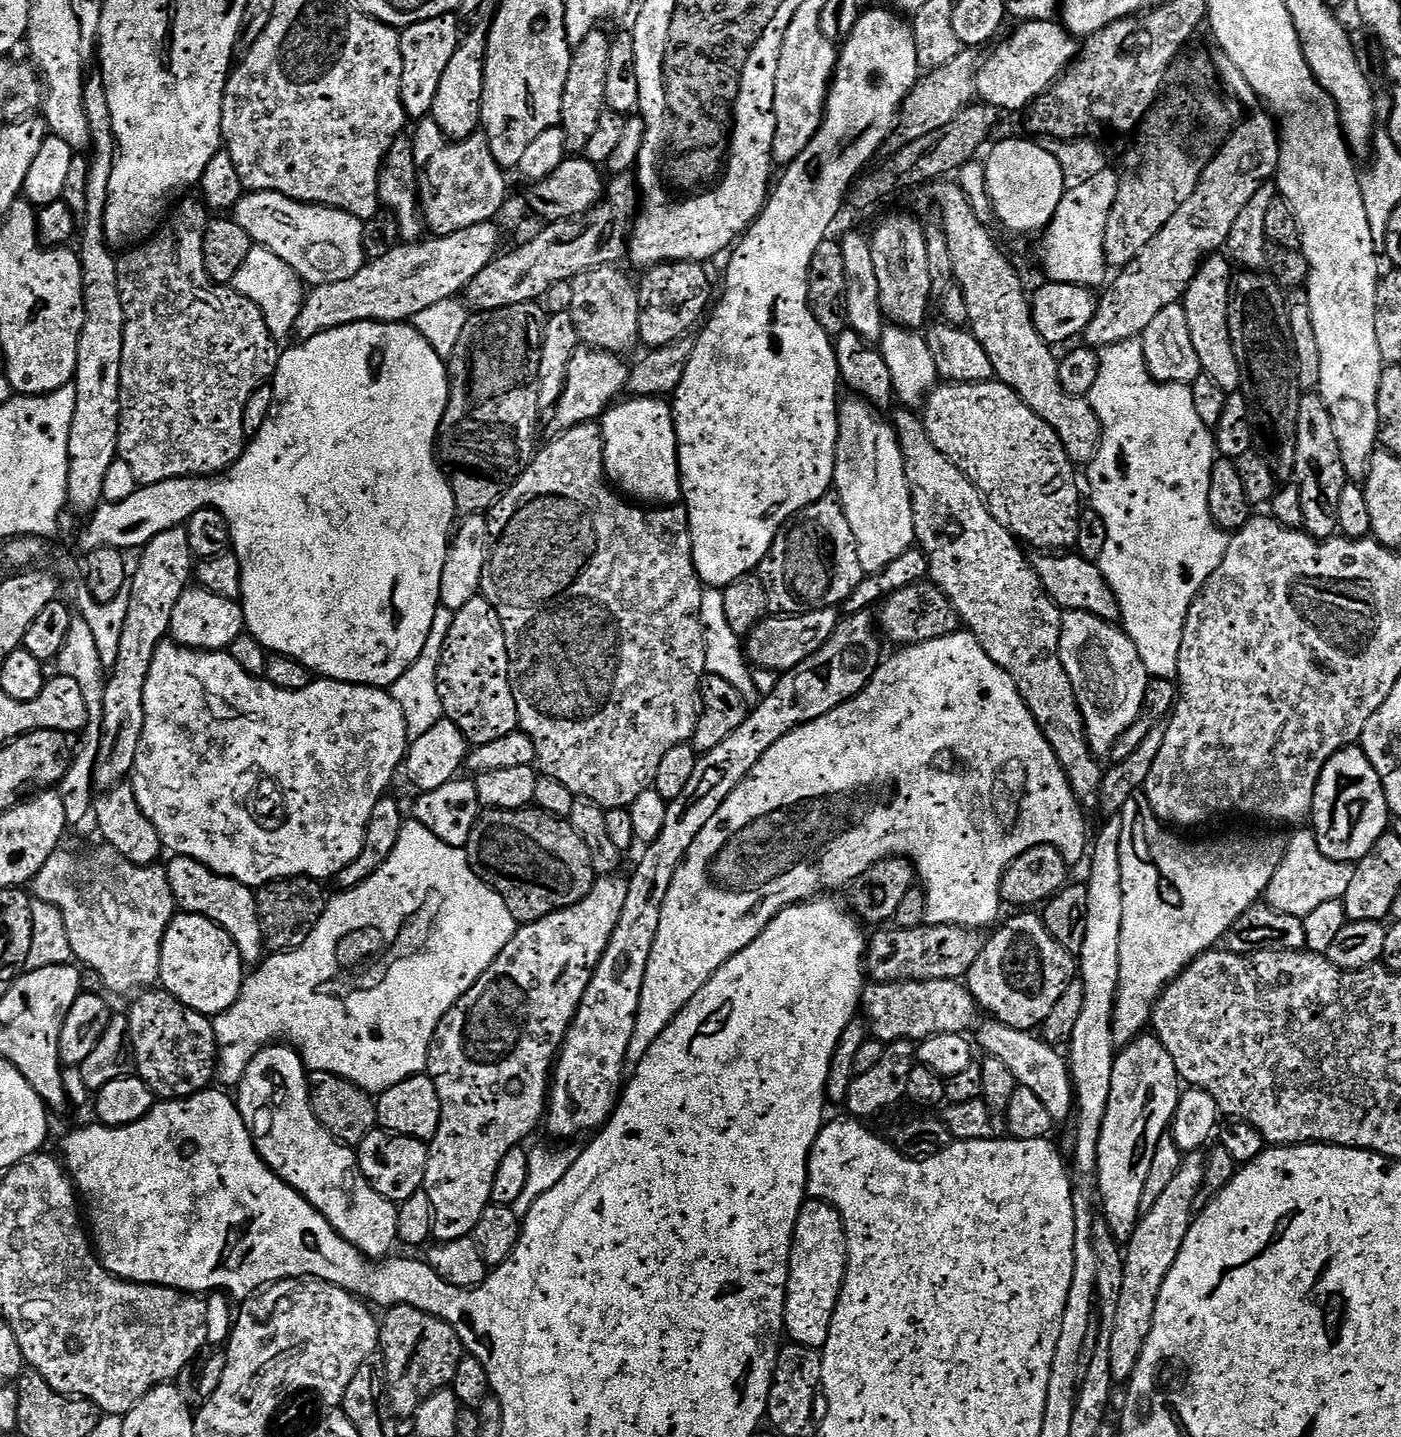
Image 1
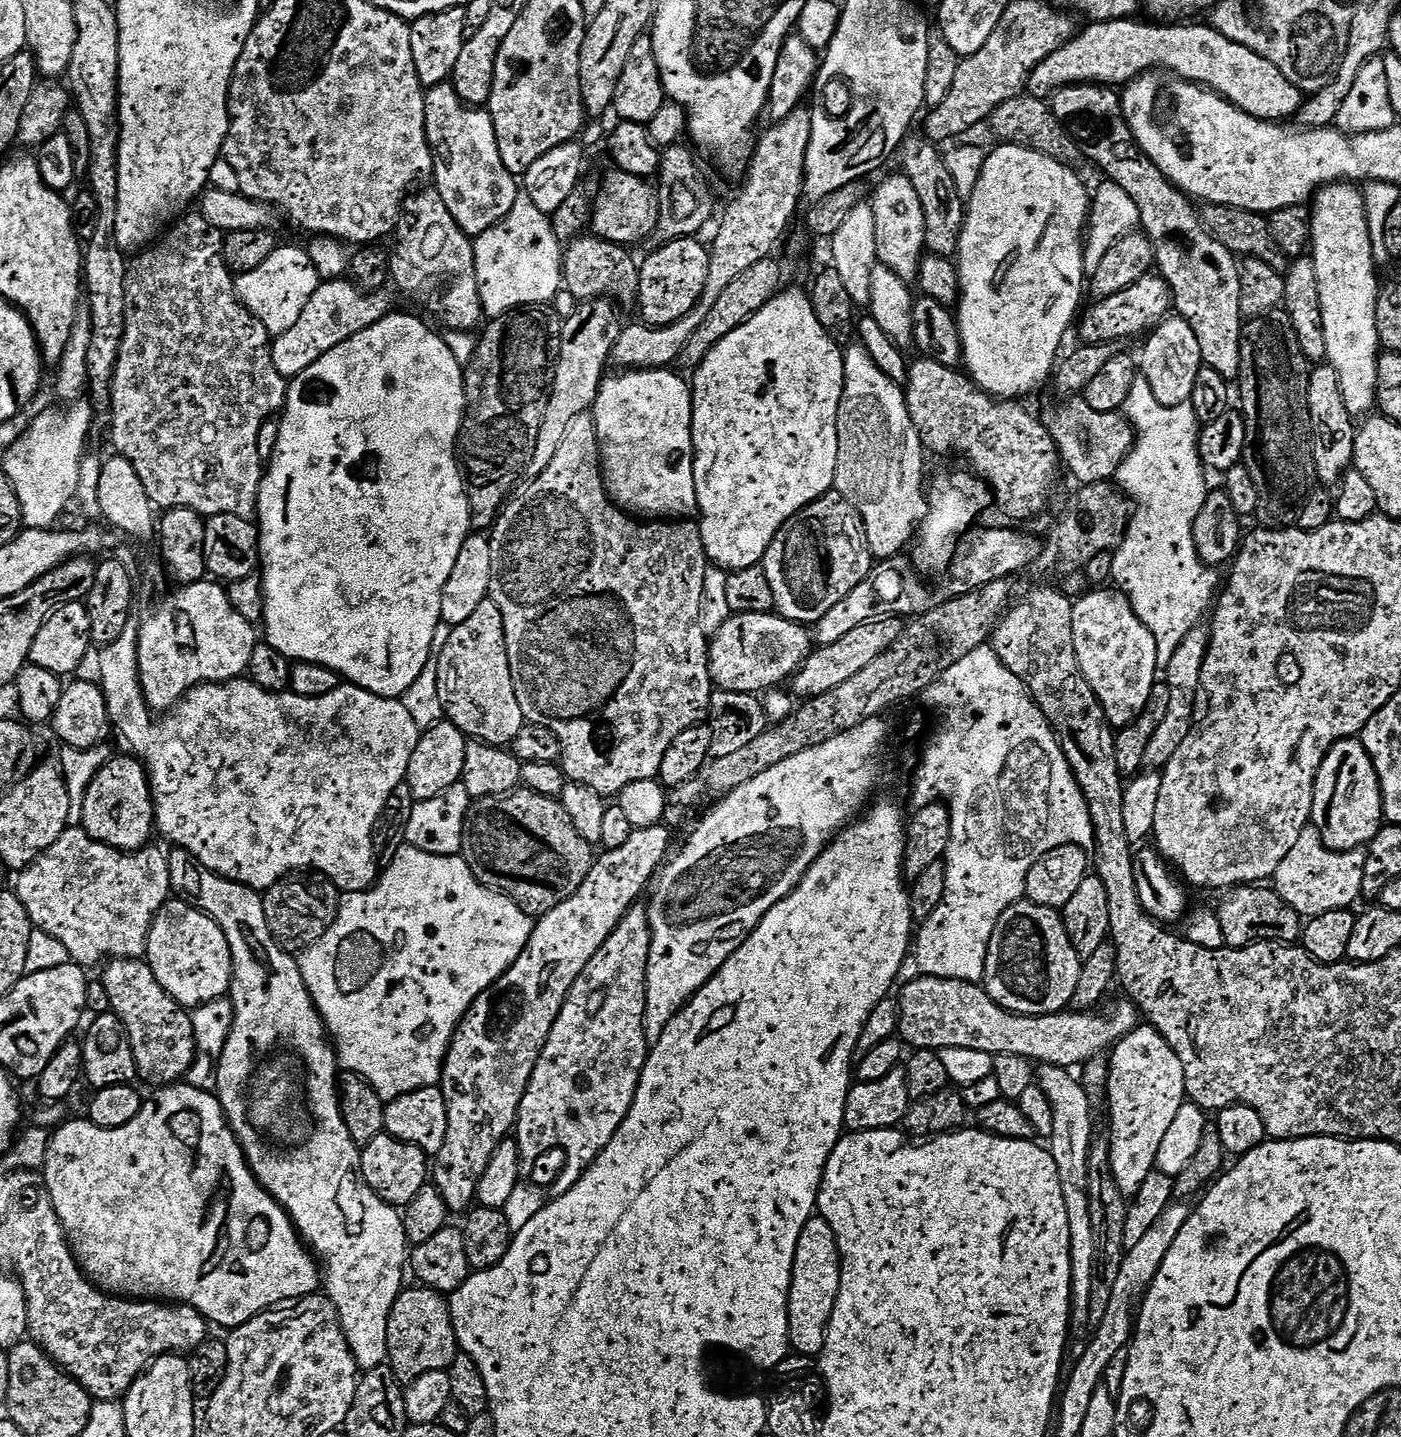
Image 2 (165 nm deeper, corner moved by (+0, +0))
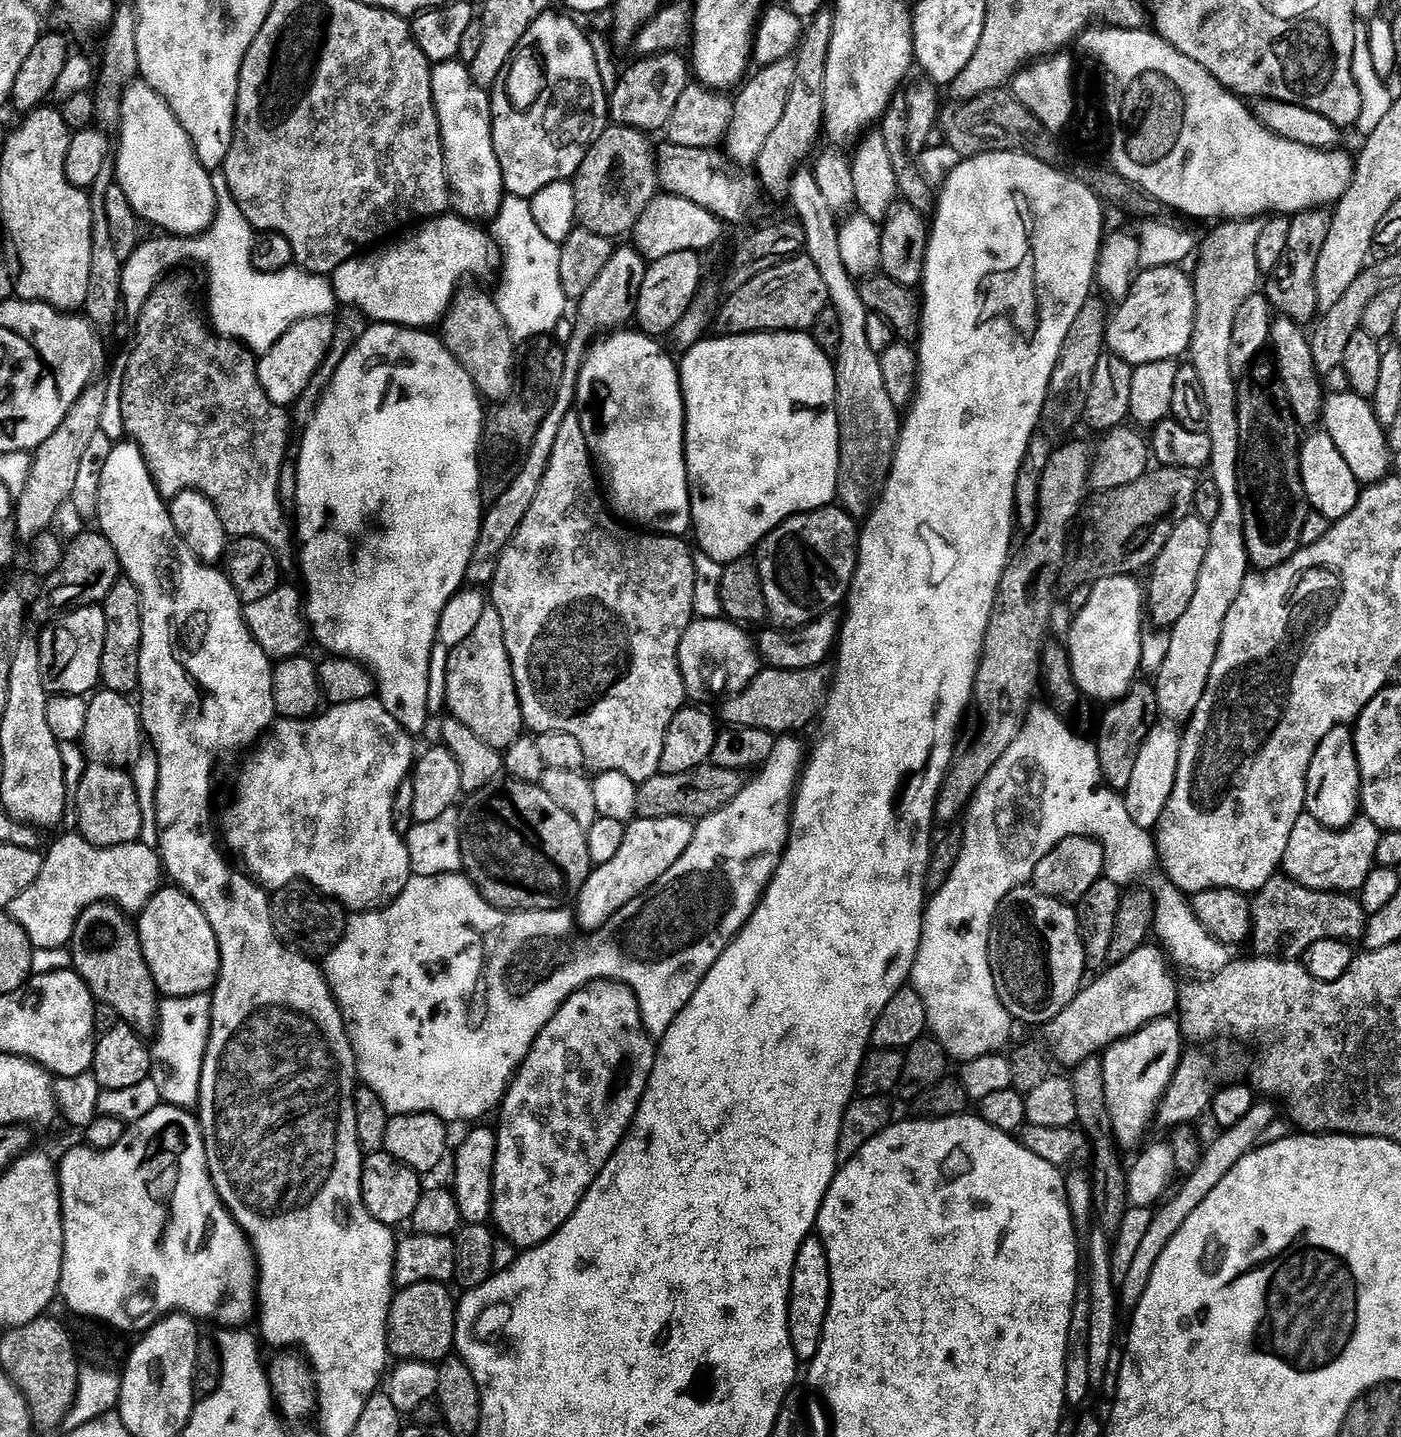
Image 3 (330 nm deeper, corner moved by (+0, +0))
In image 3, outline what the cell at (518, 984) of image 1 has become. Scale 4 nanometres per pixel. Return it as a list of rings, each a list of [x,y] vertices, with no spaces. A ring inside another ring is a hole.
[[[687,816],[636,818],[625,827],[622,846],[605,864],[598,864],[589,872],[586,882],[578,890],[580,896],[574,907],[574,920],[584,928],[600,928],[611,916],[615,917],[631,900],[652,887],[682,858],[696,833],[696,824]]]

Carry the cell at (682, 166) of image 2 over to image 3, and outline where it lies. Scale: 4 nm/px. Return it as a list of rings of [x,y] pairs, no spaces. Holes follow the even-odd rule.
[[[792,58],[779,60],[773,64],[765,64],[756,70],[760,72],[753,71],[747,83],[735,93],[737,96],[734,96],[732,105],[732,121],[729,123],[728,132],[722,139],[723,151],[733,165],[755,165],[762,146],[766,146],[770,134],[774,134],[774,130],[786,110],[786,101],[790,98],[795,70],[796,61]]]

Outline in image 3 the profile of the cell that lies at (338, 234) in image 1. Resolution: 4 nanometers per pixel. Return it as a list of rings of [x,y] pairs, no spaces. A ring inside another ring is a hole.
[[[142,78],[133,79],[122,94],[118,135],[120,149],[114,152],[114,180],[125,191],[139,219],[144,222],[149,220],[154,227],[164,231],[161,233],[176,238],[195,238],[207,232],[216,217],[212,172],[200,161],[195,144],[178,122],[174,110],[170,110],[168,103]]]

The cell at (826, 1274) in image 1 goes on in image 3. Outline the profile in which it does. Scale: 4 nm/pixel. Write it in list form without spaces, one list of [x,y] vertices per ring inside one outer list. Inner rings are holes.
[[[819,1235],[804,1237],[792,1271],[792,1289],[788,1299],[788,1329],[792,1345],[801,1361],[810,1362],[816,1356],[820,1339],[824,1333],[824,1319],[832,1303],[832,1275],[828,1265],[828,1255]]]

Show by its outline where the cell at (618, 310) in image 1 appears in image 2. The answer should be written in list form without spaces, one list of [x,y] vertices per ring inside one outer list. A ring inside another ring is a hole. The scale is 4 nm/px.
[[[595,234],[581,235],[571,241],[563,253],[563,287],[576,302],[604,298],[611,294],[621,305],[635,305],[638,300],[638,276],[635,271],[628,272],[632,264],[632,256],[628,252],[631,251],[625,245],[601,240]]]

